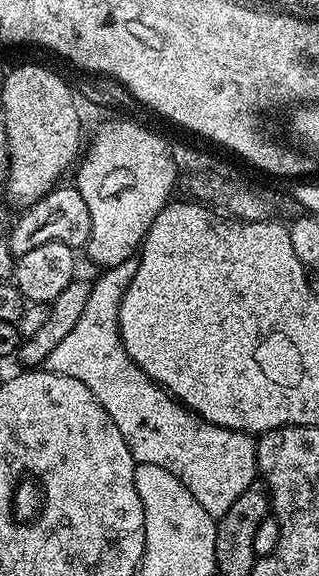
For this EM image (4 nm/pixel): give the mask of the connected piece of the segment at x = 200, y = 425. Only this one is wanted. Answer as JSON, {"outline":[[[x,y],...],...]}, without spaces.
{"outline":[[[130,258],[119,262],[119,266],[104,269],[100,273],[101,277],[92,281],[87,294],[87,306],[79,317],[79,323],[73,327],[71,334],[67,334],[67,338],[63,338],[63,342],[59,342],[59,346],[55,346],[55,350],[51,350],[51,354],[47,354],[43,368],[46,372],[63,374],[83,382],[83,386],[95,394],[103,410],[111,414],[111,422],[119,426],[119,434],[123,434],[123,442],[127,442],[127,450],[131,450],[134,461],[137,464],[163,466],[163,470],[175,474],[175,478],[179,478],[179,482],[183,482],[183,486],[195,494],[199,506],[203,506],[207,514],[219,518],[227,514],[235,498],[239,498],[239,494],[243,494],[243,490],[247,490],[258,479],[257,441],[250,433],[215,426],[202,416],[197,416],[159,387],[150,376],[143,374],[139,366],[135,366],[119,334],[119,306],[131,278],[135,278],[136,269],[136,259]]]}

